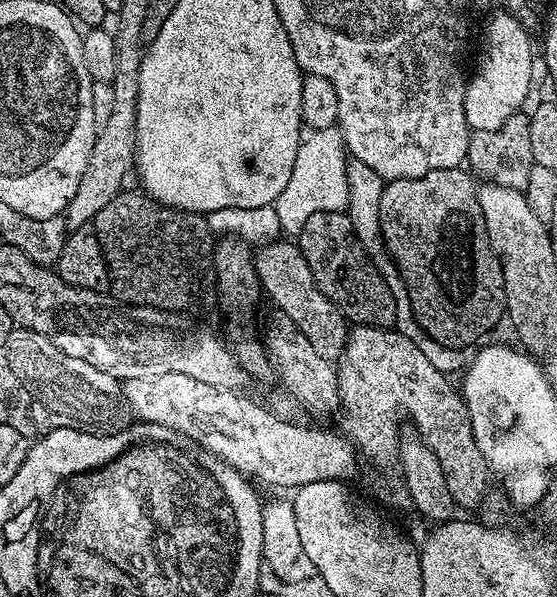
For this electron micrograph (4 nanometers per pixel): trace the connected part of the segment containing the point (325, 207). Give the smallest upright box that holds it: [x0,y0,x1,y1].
[274,128,348,234]

